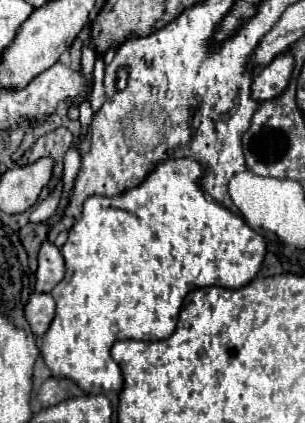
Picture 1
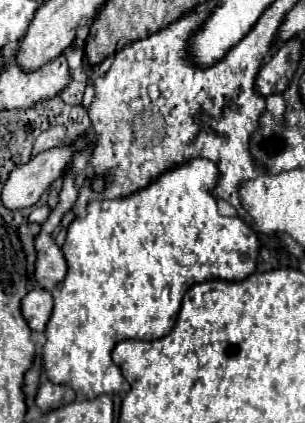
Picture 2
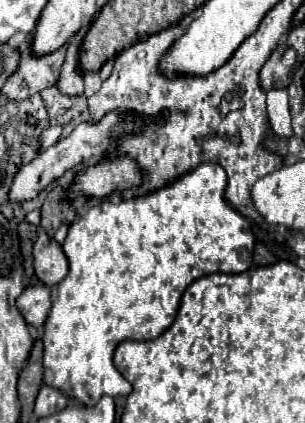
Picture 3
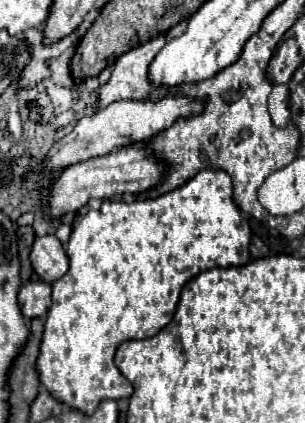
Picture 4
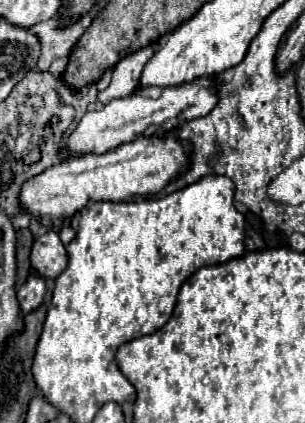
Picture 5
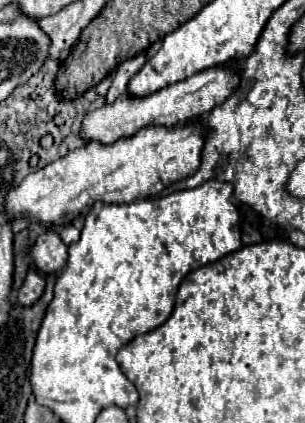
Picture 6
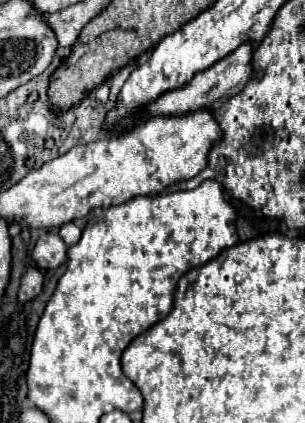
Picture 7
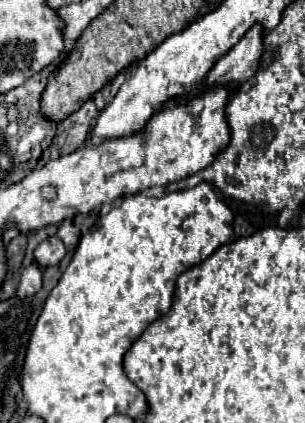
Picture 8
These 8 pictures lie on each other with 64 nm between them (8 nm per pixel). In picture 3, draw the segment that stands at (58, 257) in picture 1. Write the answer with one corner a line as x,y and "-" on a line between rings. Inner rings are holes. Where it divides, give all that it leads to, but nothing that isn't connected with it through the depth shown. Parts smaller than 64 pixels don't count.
40,234
34,242
34,270
46,286
58,284
68,274
68,260
62,246
48,234

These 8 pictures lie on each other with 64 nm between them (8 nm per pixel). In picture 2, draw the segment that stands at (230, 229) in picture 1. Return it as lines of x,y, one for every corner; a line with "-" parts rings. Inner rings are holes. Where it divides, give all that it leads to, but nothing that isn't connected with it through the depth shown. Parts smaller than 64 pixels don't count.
190,160
176,168
172,168
172,172
164,172
164,176
160,176
160,180
156,180
154,184
150,184
148,188
134,192
132,196
126,198
118,198
118,200
102,200
102,202
92,202
86,210
84,218
76,218
70,228
68,228
68,238
62,246
62,252
66,256
68,262
68,274
66,278
52,290
54,296
54,310
52,316
46,324
46,344
42,348
42,360
44,360
44,370
46,376
52,384
66,384
70,386
78,396
84,396
86,400
94,400
100,394
118,394
118,392
128,392
130,384
124,380
119,366
116,366
112,360
112,350
118,342
122,340
158,340
162,336
166,336
172,326
176,324
178,318
178,310
182,304
182,296
188,288
192,288
192,284
196,282
204,282
204,280
214,280
214,278
222,278
222,280
244,280
244,276
250,276
256,270
256,258
258,258
258,236
254,234
254,230
238,216
222,216
218,214
218,204
214,198
214,188
216,188
216,180
220,178
220,170
210,160

